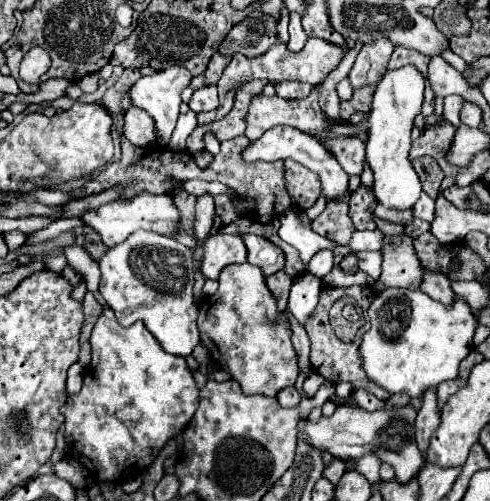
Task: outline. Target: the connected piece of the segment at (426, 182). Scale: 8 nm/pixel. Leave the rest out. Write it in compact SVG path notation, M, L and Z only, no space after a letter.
M419 158L415 160L415 170L421 176L421 184L423 184L423 192L429 194L431 198L437 198L439 194L439 186L443 182L443 172L439 168L439 164L433 158Z

